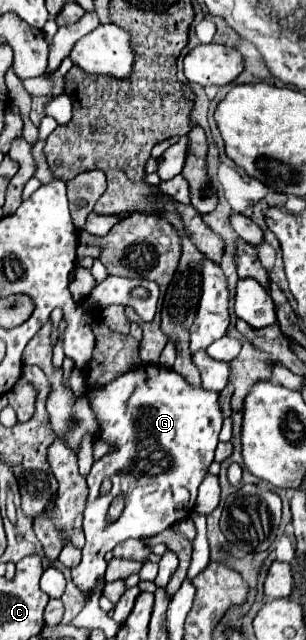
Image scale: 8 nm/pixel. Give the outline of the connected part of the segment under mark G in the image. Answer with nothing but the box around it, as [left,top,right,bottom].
[71,364,223,594]

